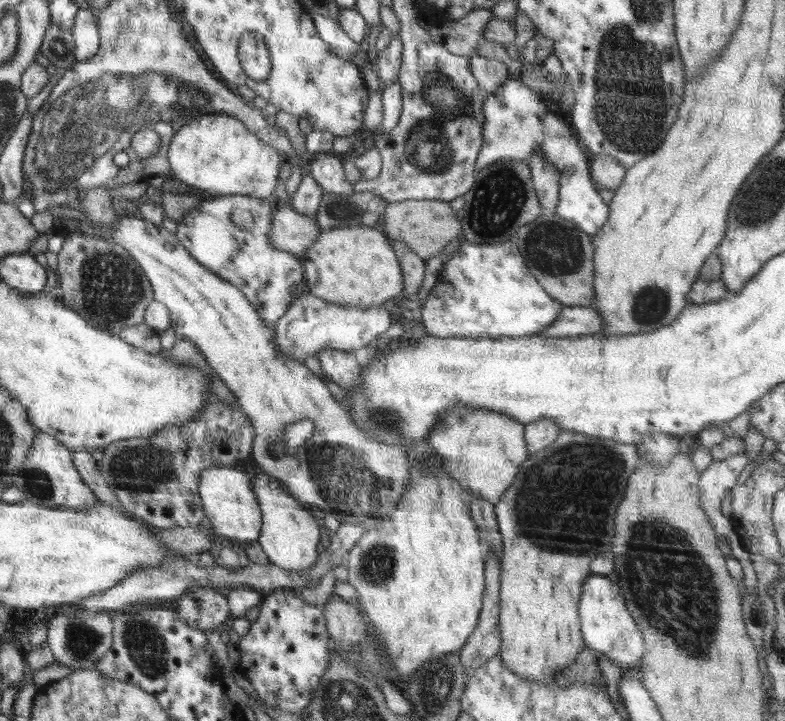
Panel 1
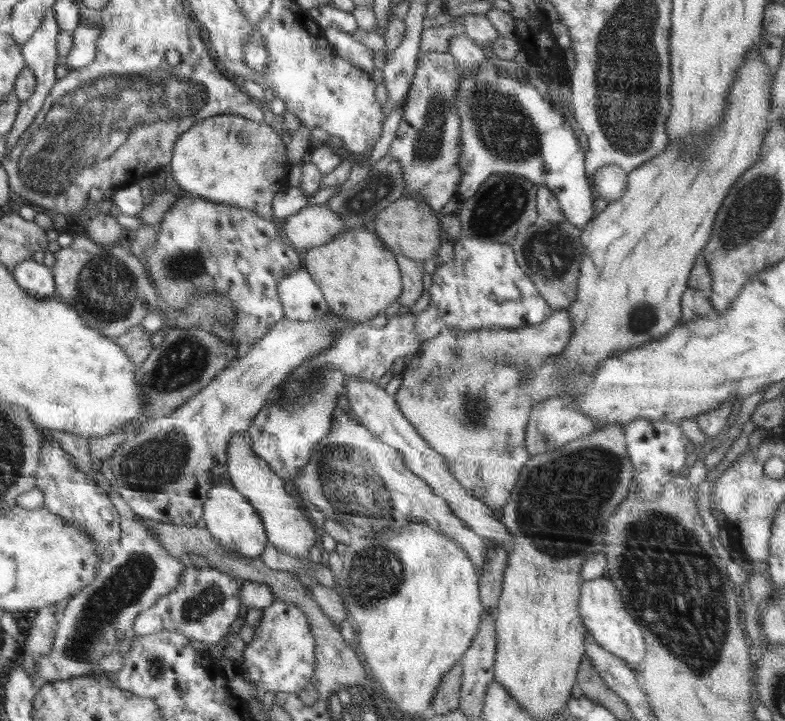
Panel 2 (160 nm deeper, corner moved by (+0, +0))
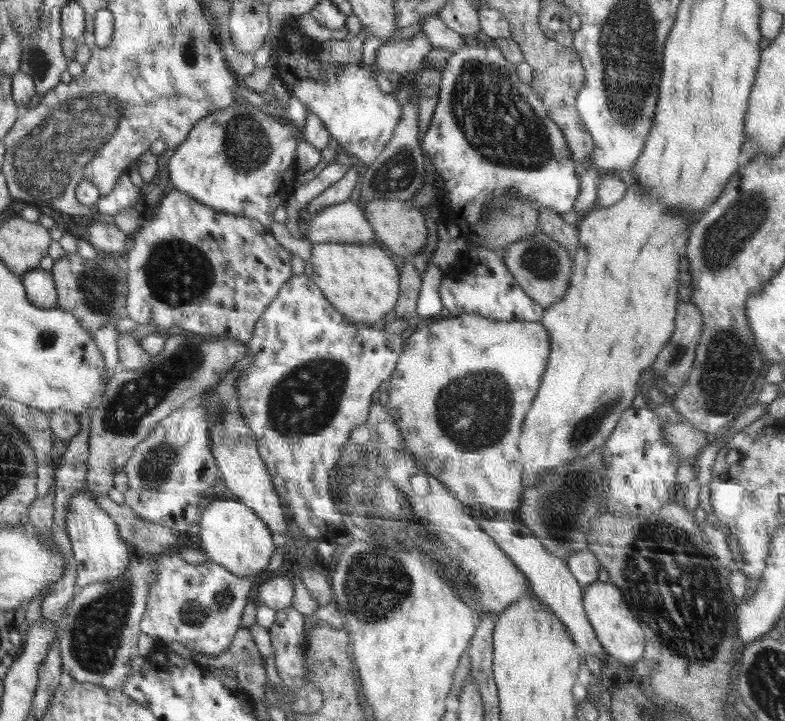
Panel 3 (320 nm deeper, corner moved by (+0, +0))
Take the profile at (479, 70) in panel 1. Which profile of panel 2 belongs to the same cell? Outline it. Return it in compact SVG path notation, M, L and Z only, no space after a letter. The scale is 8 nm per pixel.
M466 33L454 35L447 54L454 56L463 74L476 74L480 66L489 61L484 55L483 48Z

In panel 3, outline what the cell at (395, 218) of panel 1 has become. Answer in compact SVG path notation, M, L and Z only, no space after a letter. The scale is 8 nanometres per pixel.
M371 200L362 209L366 220L372 225L376 233L377 240L388 246L394 254L398 255L398 258L410 260L426 244L426 234L428 232L426 232L424 216L416 208L412 208L410 201Z

